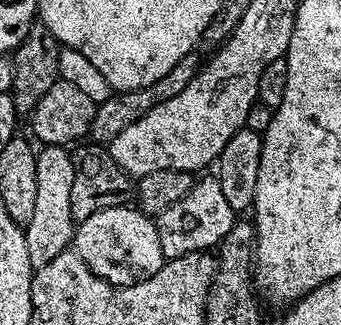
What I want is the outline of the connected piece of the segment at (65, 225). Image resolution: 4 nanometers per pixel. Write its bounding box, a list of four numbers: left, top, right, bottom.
[26,145,74,268]

